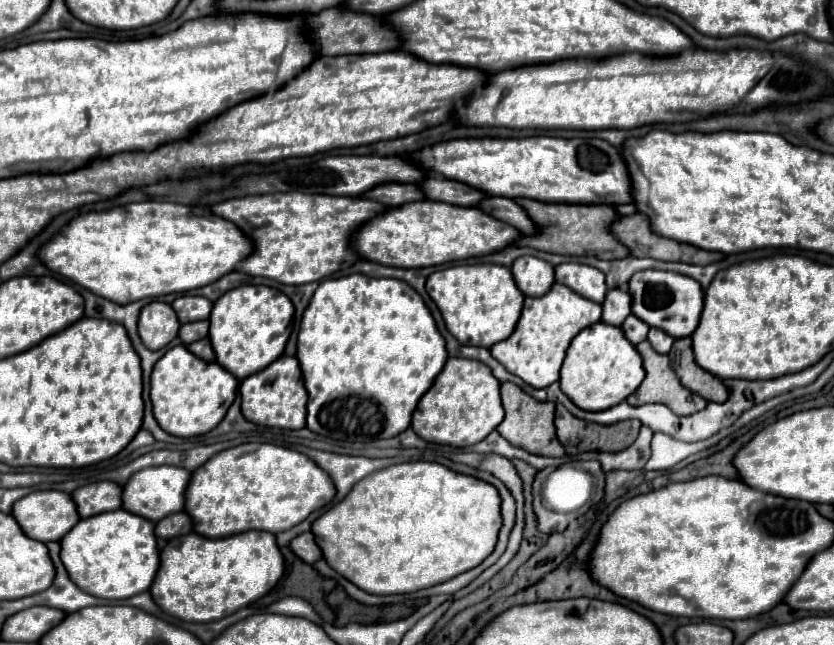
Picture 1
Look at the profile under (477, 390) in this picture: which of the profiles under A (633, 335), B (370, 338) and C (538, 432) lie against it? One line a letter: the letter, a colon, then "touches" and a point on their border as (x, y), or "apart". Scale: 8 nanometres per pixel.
A: apart
B: touches (426, 391)
C: touches (501, 405)

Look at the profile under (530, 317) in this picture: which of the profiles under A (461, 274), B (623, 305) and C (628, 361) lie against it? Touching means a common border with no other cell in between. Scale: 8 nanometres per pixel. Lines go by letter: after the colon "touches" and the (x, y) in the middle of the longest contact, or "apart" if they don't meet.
A: touches (514, 327)
B: touches (601, 311)
C: touches (568, 347)

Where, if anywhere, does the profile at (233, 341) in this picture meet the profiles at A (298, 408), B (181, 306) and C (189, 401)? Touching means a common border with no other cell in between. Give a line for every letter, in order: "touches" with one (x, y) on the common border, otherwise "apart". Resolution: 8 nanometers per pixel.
A: touches (263, 368)
B: touches (211, 310)
C: touches (227, 370)

